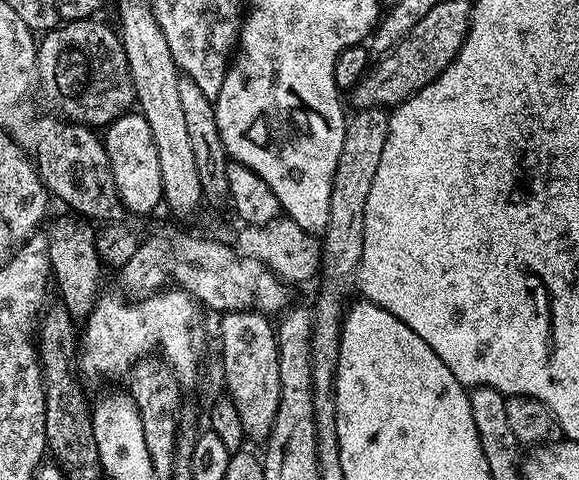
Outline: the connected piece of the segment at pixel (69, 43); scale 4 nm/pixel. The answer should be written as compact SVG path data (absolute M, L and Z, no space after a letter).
M100 17L75 19L54 27L39 40L37 49L37 72L40 75L39 86L52 98L59 114L69 123L95 125L107 128L109 123L119 119L133 106L136 91L132 87L130 69L124 52L124 42L120 39L117 28L103 23Z

